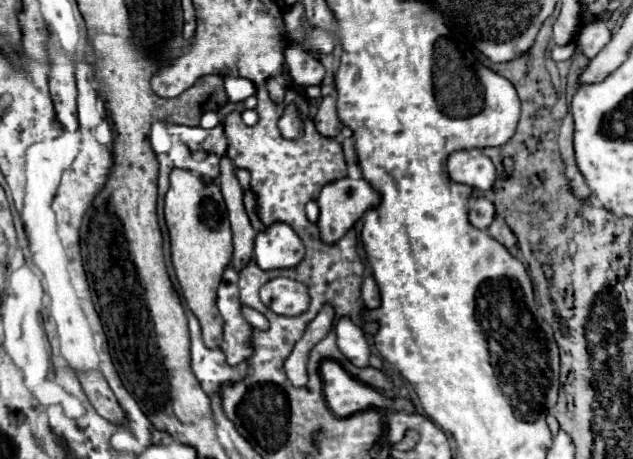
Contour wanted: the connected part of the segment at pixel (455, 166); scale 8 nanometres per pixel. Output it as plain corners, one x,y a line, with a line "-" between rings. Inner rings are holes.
478,149
454,151
448,157
448,175
452,181
480,191
488,191
496,181
492,159
482,155

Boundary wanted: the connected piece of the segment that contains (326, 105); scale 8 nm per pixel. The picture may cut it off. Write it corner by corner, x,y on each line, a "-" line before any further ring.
332,95
322,97
318,101
318,113
316,113
316,129
324,135
324,137
336,137
342,129
342,123
336,115
336,99

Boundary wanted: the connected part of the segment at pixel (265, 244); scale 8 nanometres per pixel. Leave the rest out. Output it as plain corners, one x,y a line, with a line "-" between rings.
272,223
256,235
254,257
260,269
294,267
304,259
304,245
288,223

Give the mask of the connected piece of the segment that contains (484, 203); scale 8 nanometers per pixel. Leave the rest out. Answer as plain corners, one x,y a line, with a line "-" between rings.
476,197
470,205
470,223
478,229
488,229
496,211
494,205
486,197

